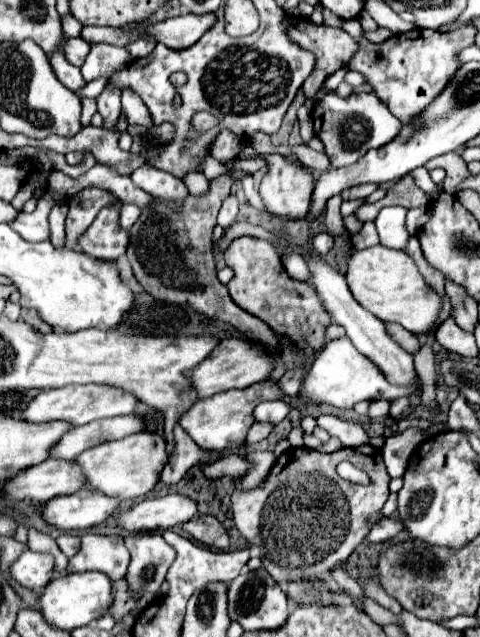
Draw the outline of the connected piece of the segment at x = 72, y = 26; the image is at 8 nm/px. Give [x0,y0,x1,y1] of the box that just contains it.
[62,16,82,38]

